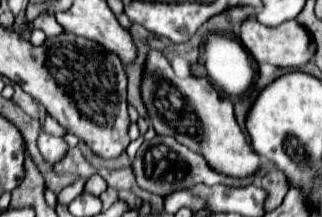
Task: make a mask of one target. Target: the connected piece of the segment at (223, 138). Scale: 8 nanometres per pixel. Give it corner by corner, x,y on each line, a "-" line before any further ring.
151,50
141,94
149,110
149,122
157,134
173,136
189,150
199,152
219,174
229,178
249,178
261,168
261,158
255,154
237,124
231,100
219,94
207,78
175,78
163,52

